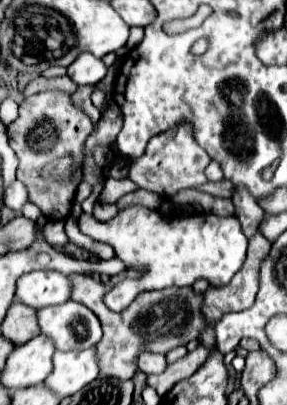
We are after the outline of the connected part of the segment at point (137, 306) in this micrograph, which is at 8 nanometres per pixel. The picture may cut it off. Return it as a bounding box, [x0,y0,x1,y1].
[70,274,206,380]

